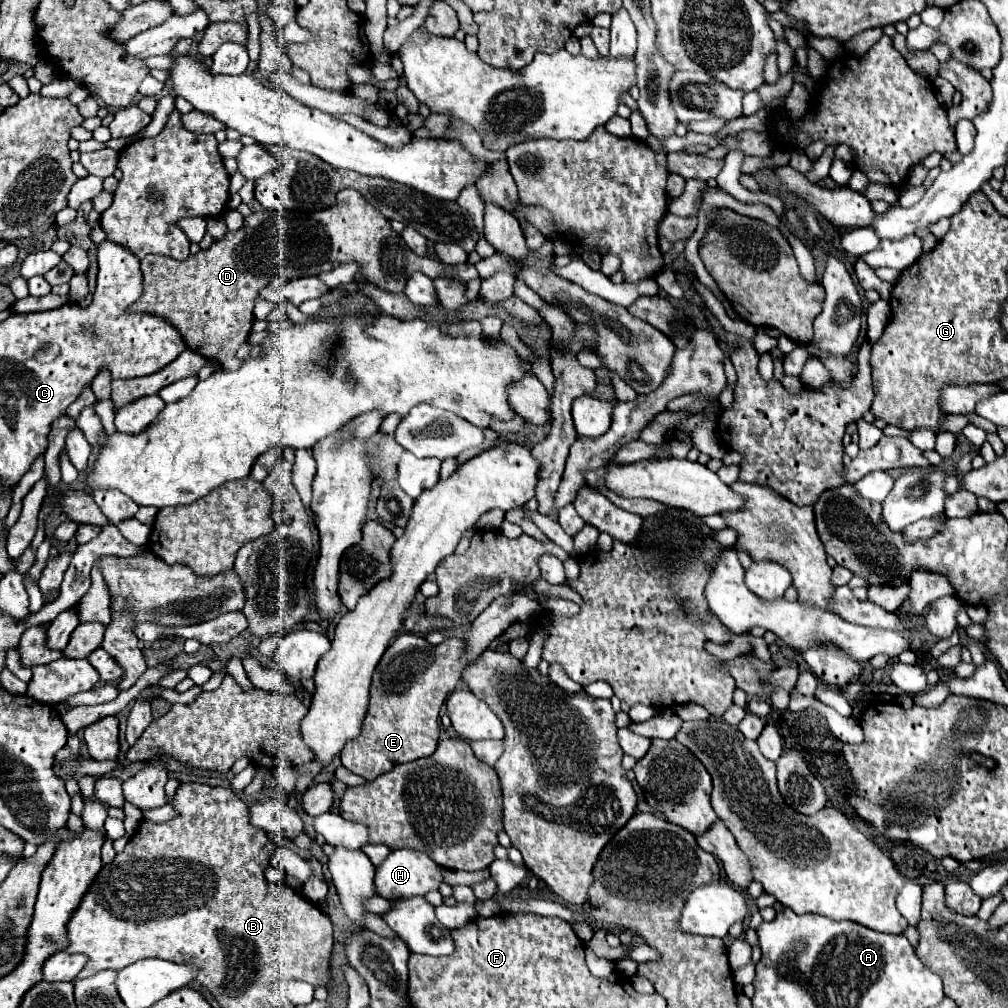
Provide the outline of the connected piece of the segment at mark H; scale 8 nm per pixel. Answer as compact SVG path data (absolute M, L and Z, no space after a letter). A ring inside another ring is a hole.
M394 850L388 858L376 868L376 892L378 896L392 900L392 898L410 898L410 896L424 896L430 890L438 890L442 884L442 866L438 866L430 856L418 850Z

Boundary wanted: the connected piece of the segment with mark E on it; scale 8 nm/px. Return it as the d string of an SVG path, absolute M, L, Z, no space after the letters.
M408 632L400 634L388 646L378 668L374 670L372 686L370 686L370 704L364 716L362 732L358 738L346 742L346 746L340 752L340 762L350 772L366 780L374 780L376 776L390 772L398 764L406 764L434 754L438 746L438 734L440 734L438 714L448 694L454 692L458 684L458 668L462 668L462 652L464 652L464 644L460 638L446 638L442 644L432 646L428 640L424 640L418 634L408 634Z

